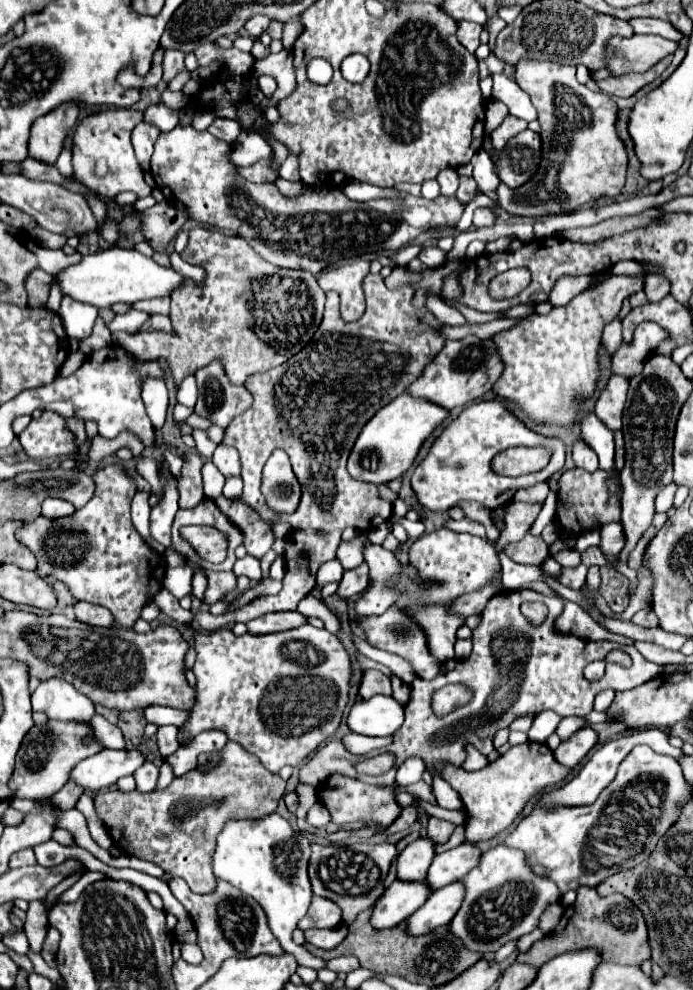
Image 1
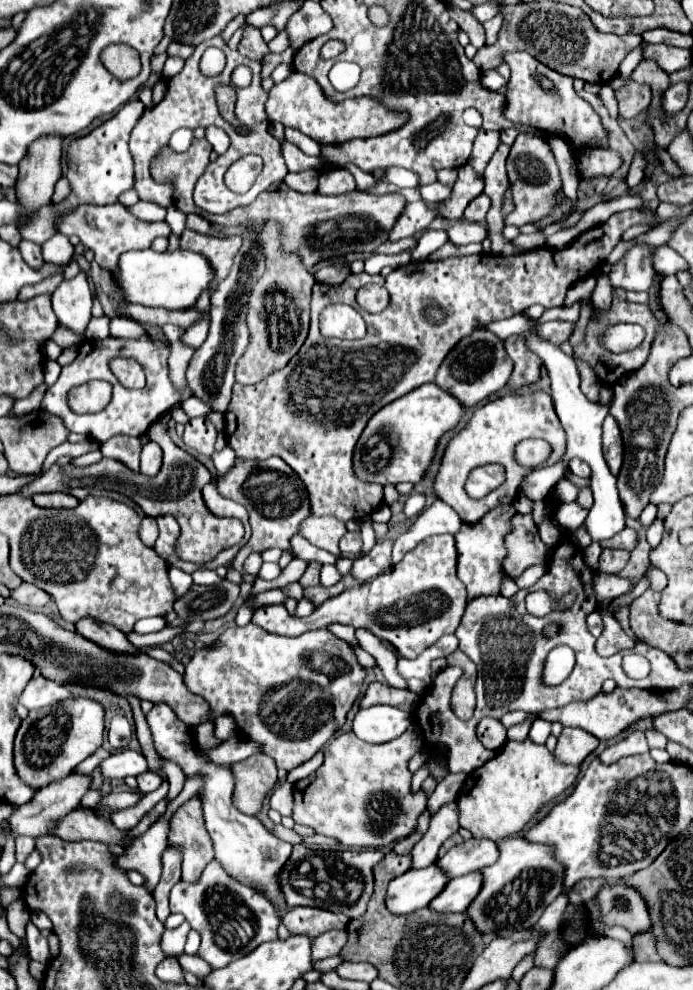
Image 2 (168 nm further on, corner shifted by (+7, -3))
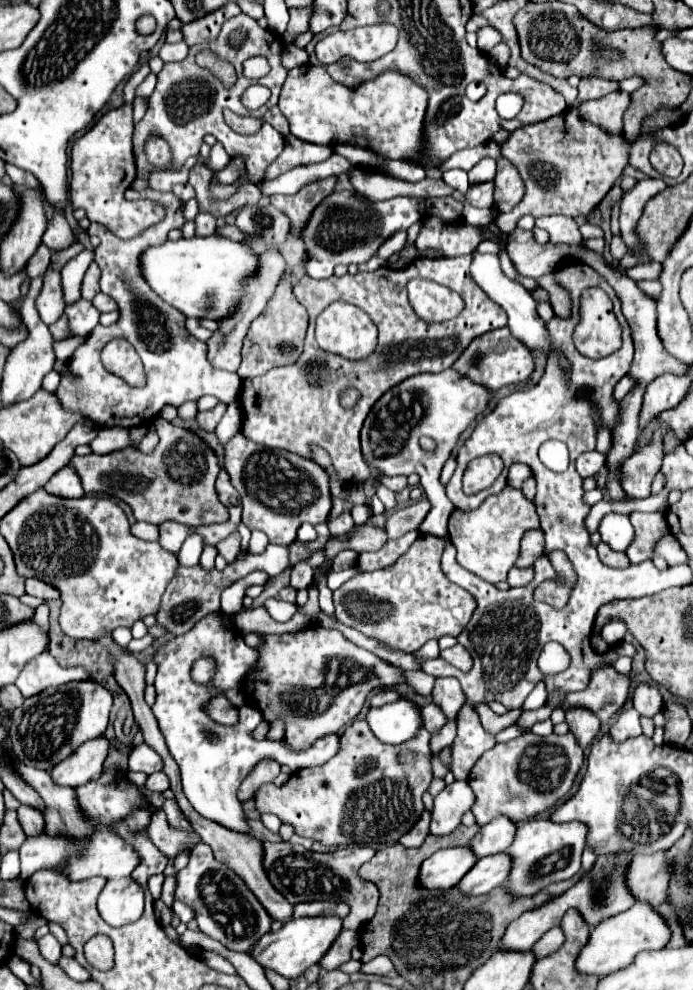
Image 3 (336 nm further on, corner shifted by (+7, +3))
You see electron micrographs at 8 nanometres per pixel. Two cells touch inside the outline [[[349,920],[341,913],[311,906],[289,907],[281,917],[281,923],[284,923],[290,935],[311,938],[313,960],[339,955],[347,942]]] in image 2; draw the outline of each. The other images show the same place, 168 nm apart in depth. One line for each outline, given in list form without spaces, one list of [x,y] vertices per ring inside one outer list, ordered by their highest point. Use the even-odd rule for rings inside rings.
[[[311,906],[289,907],[281,917],[290,935],[305,935],[313,939],[334,929],[347,929],[349,918],[341,913],[329,912]]]
[[[334,929],[311,939],[313,960],[339,955],[347,942],[347,929]]]

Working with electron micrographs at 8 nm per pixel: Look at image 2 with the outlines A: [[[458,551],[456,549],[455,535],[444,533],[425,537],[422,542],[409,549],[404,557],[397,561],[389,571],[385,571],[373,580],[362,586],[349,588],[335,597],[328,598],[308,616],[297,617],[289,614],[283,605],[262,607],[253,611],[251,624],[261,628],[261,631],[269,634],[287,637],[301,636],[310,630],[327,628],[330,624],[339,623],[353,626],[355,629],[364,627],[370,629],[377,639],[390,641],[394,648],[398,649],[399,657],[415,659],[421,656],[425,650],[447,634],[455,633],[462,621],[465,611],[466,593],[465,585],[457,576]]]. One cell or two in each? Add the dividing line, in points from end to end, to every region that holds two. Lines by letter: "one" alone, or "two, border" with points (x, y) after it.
A: one

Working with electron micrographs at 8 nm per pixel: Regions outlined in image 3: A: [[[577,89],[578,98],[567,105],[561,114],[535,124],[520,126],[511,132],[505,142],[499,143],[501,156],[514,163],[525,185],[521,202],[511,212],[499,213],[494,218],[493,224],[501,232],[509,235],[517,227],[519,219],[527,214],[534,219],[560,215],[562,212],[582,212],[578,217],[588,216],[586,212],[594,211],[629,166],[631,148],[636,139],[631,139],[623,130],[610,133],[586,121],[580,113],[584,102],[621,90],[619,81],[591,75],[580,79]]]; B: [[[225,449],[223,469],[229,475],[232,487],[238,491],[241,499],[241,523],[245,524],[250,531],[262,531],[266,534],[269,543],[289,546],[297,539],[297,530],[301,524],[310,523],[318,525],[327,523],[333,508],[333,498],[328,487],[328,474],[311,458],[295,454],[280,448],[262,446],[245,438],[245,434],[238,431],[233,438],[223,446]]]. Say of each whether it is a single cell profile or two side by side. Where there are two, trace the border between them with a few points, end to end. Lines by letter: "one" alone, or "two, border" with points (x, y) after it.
A: one
B: one

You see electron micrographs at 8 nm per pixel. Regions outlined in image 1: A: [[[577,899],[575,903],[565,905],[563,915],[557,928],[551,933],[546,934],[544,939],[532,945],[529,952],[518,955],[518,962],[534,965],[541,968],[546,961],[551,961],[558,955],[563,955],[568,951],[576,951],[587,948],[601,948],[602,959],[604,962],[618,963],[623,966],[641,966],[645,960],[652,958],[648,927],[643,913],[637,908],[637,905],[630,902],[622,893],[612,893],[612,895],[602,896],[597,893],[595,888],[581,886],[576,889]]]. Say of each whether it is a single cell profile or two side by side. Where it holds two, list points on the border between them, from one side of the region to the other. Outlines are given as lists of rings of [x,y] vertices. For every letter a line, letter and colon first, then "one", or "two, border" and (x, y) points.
A: one

